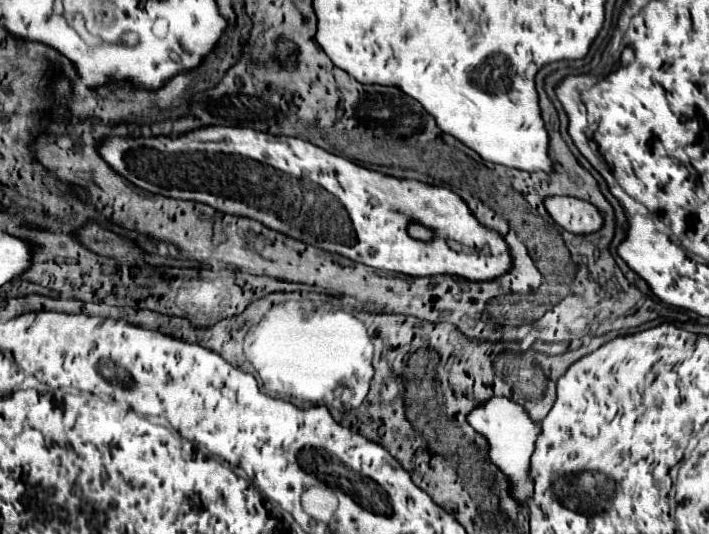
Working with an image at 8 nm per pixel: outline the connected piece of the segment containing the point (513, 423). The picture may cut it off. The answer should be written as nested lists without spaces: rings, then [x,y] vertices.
[[[492,397],[490,401],[474,407],[466,419],[472,425],[472,429],[488,441],[490,461],[494,461],[494,465],[510,481],[510,489],[508,489],[510,497],[518,501],[522,507],[526,507],[526,501],[532,499],[534,495],[534,481],[530,475],[530,455],[534,453],[536,439],[540,435],[538,423],[530,419],[528,411],[522,409],[522,405],[514,403],[508,397]]]

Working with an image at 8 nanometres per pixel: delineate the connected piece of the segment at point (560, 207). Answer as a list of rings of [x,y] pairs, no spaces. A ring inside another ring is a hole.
[[[548,197],[544,203],[552,219],[570,233],[588,235],[600,231],[604,225],[600,211],[588,201],[574,197]]]

